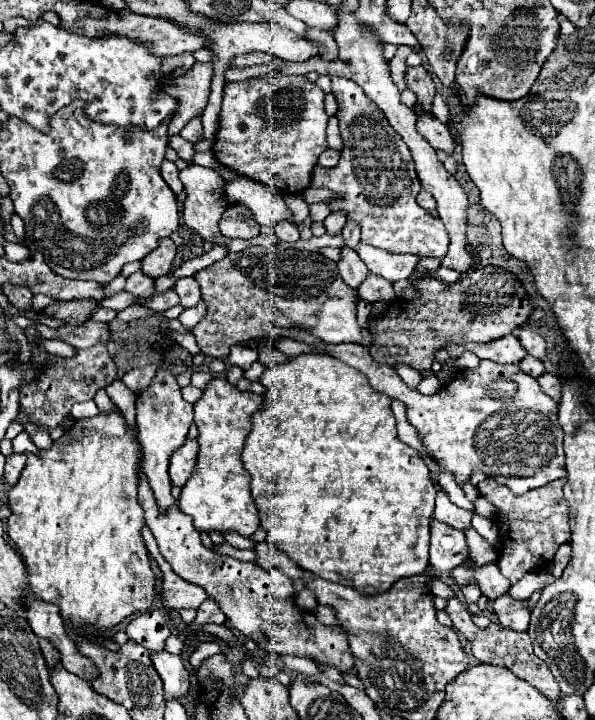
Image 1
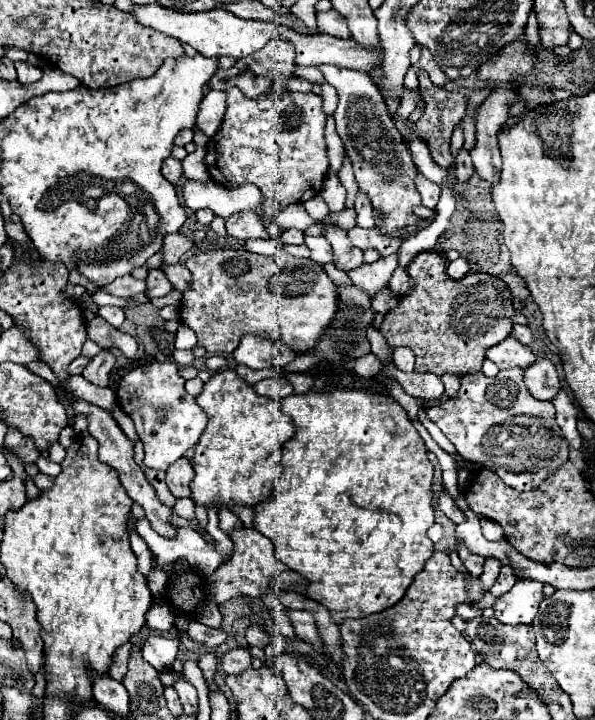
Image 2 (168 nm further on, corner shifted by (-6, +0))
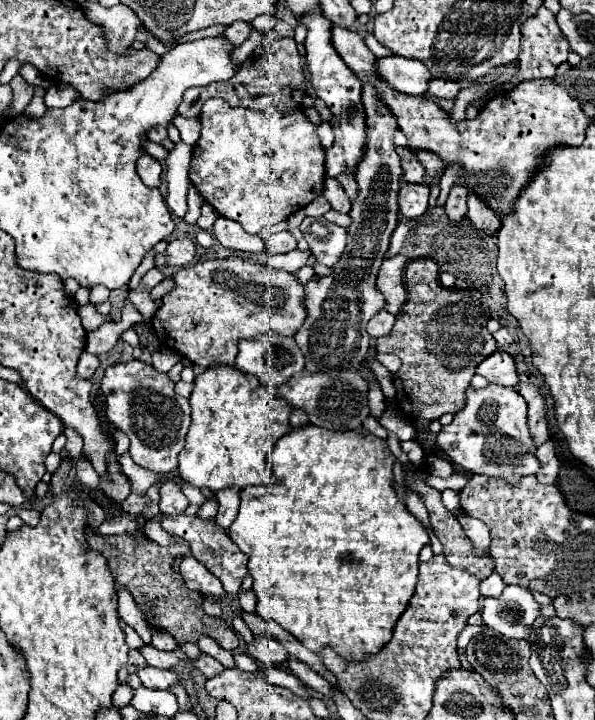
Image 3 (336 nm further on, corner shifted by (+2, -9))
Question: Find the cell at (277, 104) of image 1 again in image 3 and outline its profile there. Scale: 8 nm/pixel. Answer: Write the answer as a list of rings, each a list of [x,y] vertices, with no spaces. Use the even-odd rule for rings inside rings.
[[[212,98],[204,104],[200,120],[202,134],[194,146],[188,176],[220,216],[240,222],[246,232],[260,234],[322,194],[324,148],[300,108],[266,114],[232,108],[226,100]]]

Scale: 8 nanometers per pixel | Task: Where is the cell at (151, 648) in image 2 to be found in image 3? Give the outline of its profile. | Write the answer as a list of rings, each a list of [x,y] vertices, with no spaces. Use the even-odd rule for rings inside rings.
[[[146,666],[138,672],[142,684],[146,688],[156,688],[156,690],[168,690],[174,682],[178,682],[178,676],[170,670],[162,670],[162,668],[154,668],[154,666]]]

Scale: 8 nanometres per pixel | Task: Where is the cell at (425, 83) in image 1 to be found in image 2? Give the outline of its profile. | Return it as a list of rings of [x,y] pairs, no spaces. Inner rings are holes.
[[[418,71],[418,79],[420,79],[420,93],[422,93],[424,103],[426,103],[424,115],[416,123],[418,135],[426,135],[426,143],[430,143],[430,155],[434,155],[434,163],[438,163],[442,169],[448,169],[450,161],[452,161],[452,157],[450,157],[450,137],[452,137],[454,127],[466,115],[466,103],[468,103],[468,99],[462,93],[446,91],[442,87],[432,85],[430,77],[426,75],[426,71]]]

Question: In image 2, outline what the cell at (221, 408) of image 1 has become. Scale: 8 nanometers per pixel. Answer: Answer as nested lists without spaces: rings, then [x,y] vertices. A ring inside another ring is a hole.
[[[234,369],[216,371],[196,403],[206,411],[208,425],[196,443],[194,457],[194,479],[190,483],[192,499],[200,505],[220,503],[220,507],[234,505],[256,505],[266,501],[272,493],[272,481],[280,473],[280,449],[290,435],[294,435],[294,423],[282,411],[282,403],[270,397],[260,397],[252,385],[236,375]]]

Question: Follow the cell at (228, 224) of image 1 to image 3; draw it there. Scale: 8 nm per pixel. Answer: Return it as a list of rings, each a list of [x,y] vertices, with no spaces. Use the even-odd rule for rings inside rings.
[[[222,216],[214,224],[214,234],[218,242],[230,250],[242,250],[242,252],[262,252],[264,250],[262,236],[252,236],[238,222],[222,218]]]

